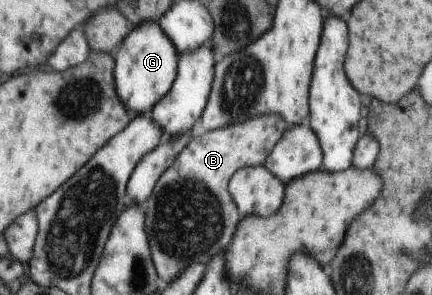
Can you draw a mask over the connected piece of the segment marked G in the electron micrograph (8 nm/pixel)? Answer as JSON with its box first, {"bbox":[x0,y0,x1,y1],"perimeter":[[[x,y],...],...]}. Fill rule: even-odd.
{"bbox":[114,20,180,115],"perimeter":[[[152,20],[130,27],[124,42],[114,52],[114,56],[118,96],[122,98],[126,110],[132,115],[148,114],[160,98],[163,98],[172,88],[180,61],[178,50],[170,42],[170,38],[166,38],[166,34],[158,26],[158,21]]]}

